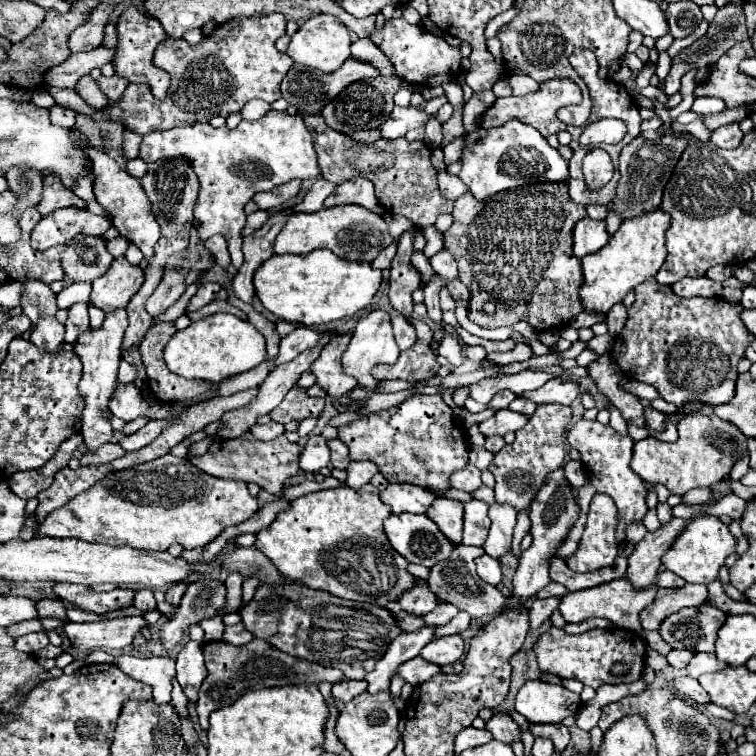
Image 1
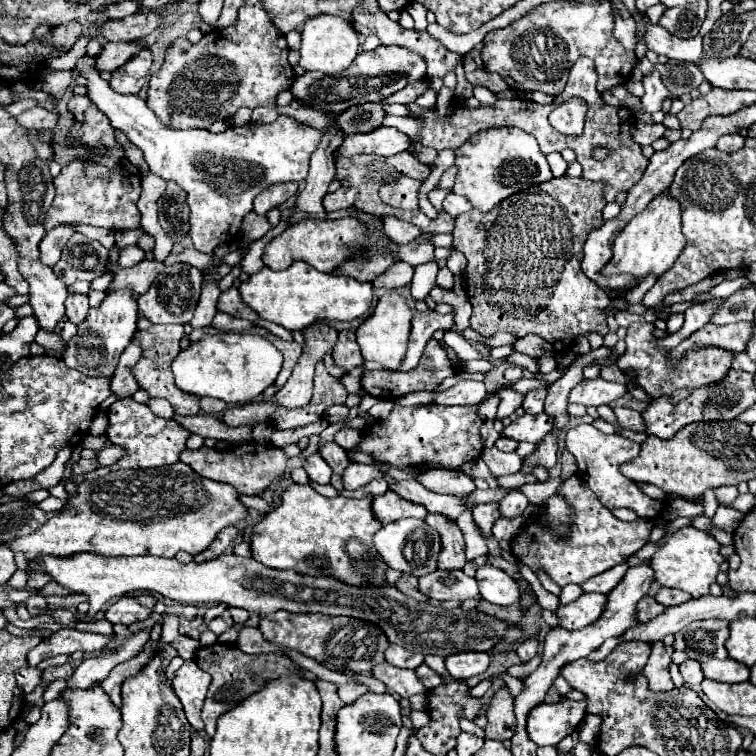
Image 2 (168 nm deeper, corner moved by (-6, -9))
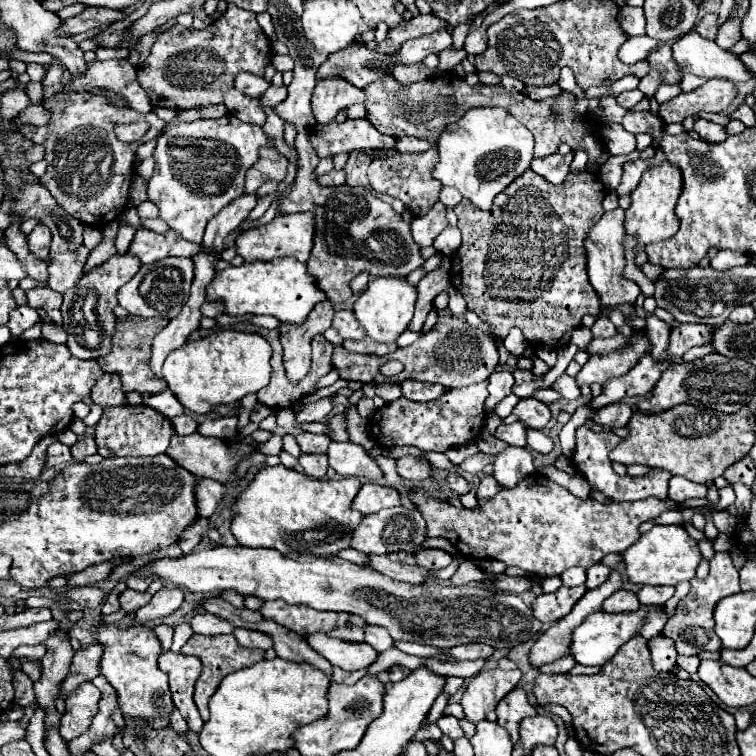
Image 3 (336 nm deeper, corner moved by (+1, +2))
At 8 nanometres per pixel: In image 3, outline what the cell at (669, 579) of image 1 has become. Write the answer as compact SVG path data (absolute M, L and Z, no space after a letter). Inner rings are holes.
M644 585L638 593L638 599L642 605L664 605L672 595L674 587L664 587L664 585Z

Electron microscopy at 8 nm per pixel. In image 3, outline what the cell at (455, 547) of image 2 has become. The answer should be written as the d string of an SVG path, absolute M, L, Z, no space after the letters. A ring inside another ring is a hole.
M422 549L420 553L414 555L414 559L416 559L416 565L426 569L442 569L452 563L452 555L442 549Z

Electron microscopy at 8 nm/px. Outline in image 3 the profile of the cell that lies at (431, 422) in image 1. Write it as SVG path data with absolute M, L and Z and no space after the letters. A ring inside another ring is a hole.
M488 381L460 389L448 389L444 395L440 395L436 401L430 401L428 405L420 405L418 401L408 401L406 397L400 397L386 403L372 415L370 433L376 445L386 449L396 445L414 445L424 451L448 451L456 445L466 445L480 437L486 419L486 397Z

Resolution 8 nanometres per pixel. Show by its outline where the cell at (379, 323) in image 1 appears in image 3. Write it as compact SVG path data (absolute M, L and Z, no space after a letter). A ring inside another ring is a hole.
M376 277L368 283L366 291L362 291L358 301L354 303L354 315L356 321L362 325L366 337L378 343L390 343L396 341L408 329L408 323L414 313L414 301L416 301L416 289L410 287L406 279Z

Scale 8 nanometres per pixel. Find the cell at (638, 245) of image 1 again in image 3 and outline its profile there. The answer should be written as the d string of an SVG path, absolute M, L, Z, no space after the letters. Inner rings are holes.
M664 161L662 165L646 171L640 179L640 185L632 191L632 203L626 209L626 221L624 231L632 237L636 237L638 243L654 243L664 241L678 231L678 219L674 215L674 207L678 201L678 195L682 191L682 173L676 165L670 165Z

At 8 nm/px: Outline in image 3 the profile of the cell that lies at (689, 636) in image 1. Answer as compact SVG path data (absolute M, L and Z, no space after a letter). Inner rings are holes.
M716 553L710 561L710 575L704 581L692 579L690 585L692 585L690 593L678 603L676 615L668 619L668 623L662 629L662 635L670 637L676 643L676 649L680 655L698 655L700 651L718 651L722 643L714 633L714 607L718 605L720 599L740 591L738 569L732 565L732 559L728 553Z

